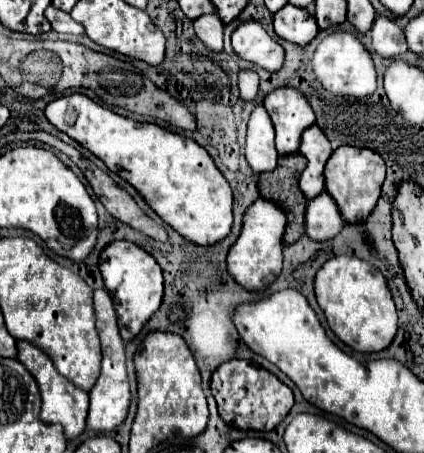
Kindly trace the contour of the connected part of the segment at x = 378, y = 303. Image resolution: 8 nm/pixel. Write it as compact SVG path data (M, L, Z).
M337 255L317 271L315 297L325 311L331 331L361 353L383 351L397 333L397 311L383 273L355 255Z

